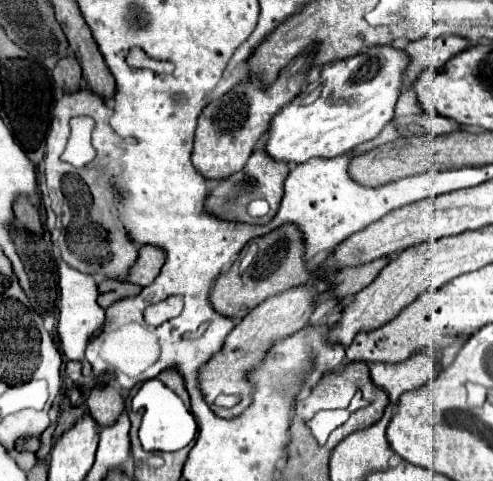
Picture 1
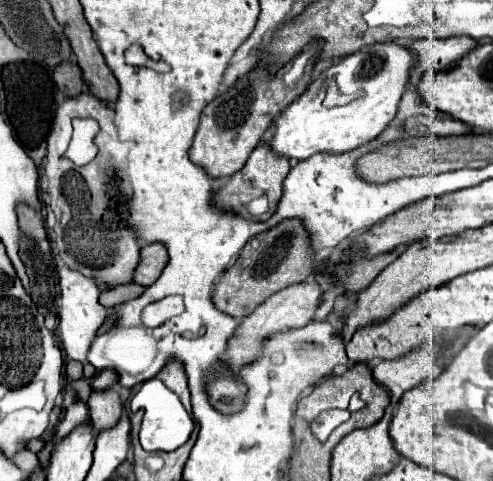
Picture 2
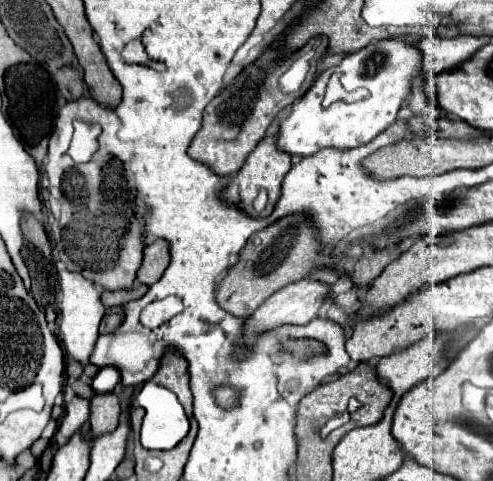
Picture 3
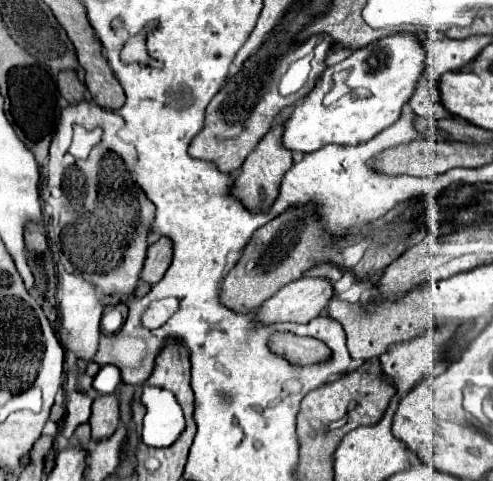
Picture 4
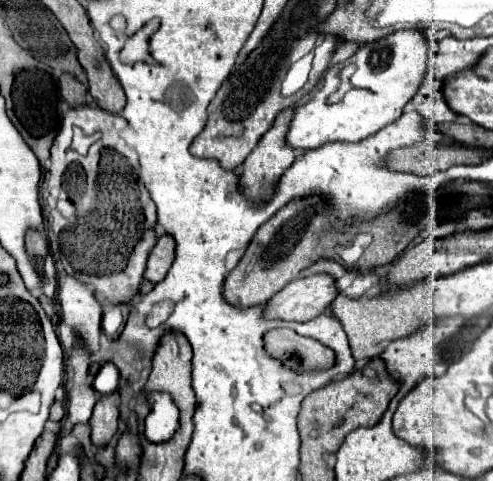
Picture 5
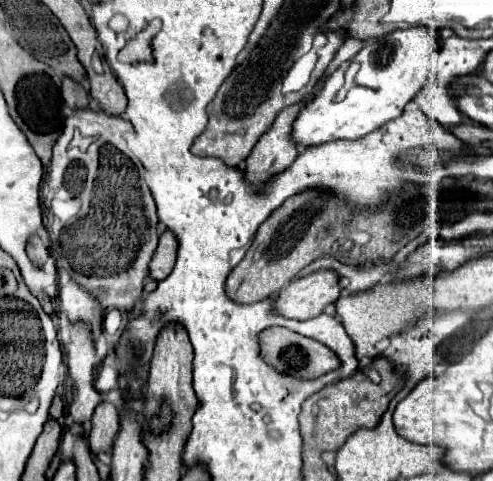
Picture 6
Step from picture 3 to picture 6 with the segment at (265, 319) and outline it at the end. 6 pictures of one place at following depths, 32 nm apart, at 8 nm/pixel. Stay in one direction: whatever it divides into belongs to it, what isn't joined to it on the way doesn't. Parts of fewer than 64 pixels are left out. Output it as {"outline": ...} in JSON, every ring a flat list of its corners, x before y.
{"outline":[[316,270,282,288,276,300,276,310,288,318,308,320,322,314,328,304,334,304,340,292,342,286,338,272]]}

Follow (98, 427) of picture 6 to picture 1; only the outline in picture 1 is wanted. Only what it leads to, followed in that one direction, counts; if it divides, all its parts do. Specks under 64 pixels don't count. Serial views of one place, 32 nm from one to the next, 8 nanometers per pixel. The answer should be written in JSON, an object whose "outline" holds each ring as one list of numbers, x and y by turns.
{"outline":[[94,388,86,400,90,416,96,420,98,428,112,426,124,410,124,400,116,388]]}

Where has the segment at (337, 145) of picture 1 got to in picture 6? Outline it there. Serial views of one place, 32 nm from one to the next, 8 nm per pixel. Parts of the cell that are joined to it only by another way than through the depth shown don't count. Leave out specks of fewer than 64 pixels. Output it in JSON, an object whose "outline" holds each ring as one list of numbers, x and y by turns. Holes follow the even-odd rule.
{"outline":[[414,26,406,30,394,30,374,44,362,48,356,54,360,62,360,72,356,80,367,92,363,96,347,96,346,100,336,102,338,90,344,86,344,72,350,62,342,64,338,70,326,76,324,88,312,98,312,102,298,114,292,130,292,138,302,146,316,146,330,140,356,140,382,124,398,118,404,106,422,90,422,86,436,78,438,72,438,54,440,54,440,36,426,26],[350,97,350,100,348,100]]}

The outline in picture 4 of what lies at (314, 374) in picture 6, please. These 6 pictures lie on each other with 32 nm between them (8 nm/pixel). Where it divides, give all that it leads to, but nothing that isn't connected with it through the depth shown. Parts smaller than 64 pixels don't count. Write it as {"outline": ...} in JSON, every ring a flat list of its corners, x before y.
{"outline":[[274,332,272,334,272,350,286,358,290,364,310,366,320,364,332,358,332,352,326,344,314,338,302,338,292,332]]}

